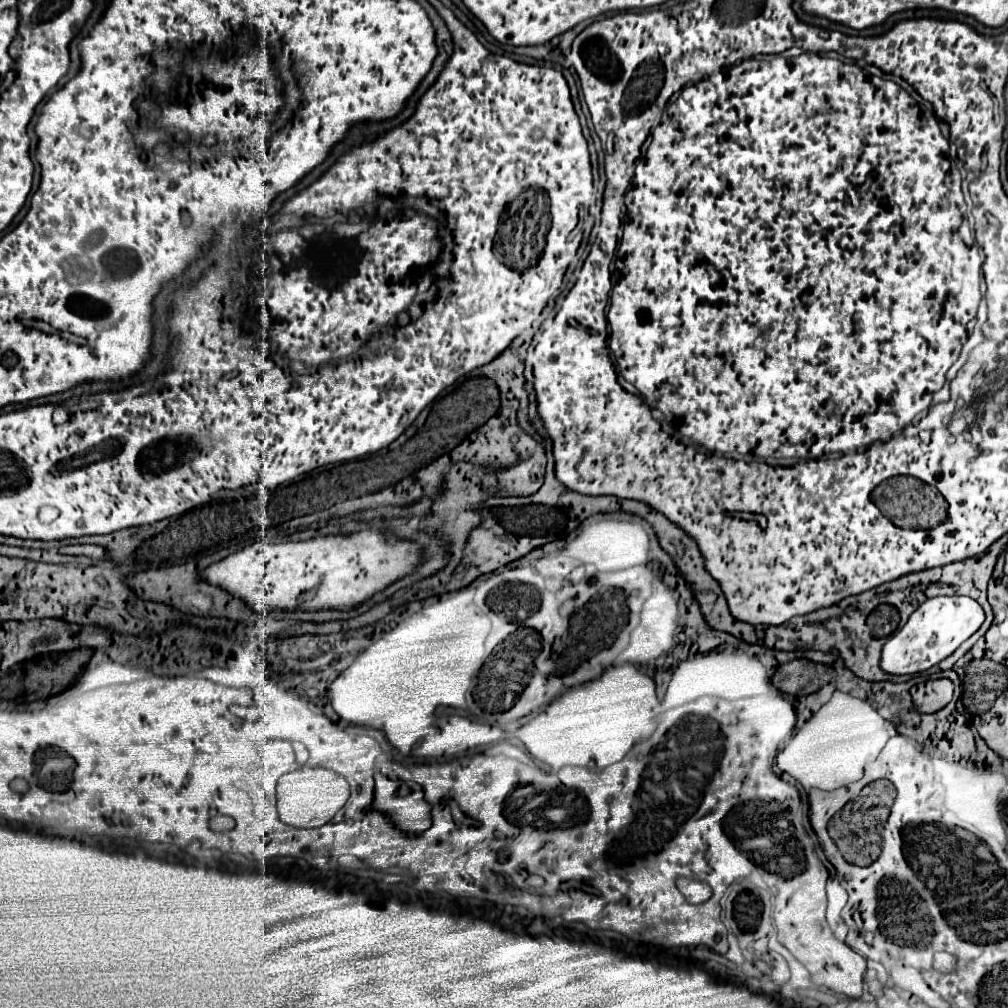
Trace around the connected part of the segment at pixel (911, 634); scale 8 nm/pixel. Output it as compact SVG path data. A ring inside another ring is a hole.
M937 596L923 602L907 620L907 624L887 640L883 646L881 668L889 674L915 674L939 664L943 658L951 656L971 634L975 634L985 622L983 608L967 596ZM925 622L929 626L937 626L935 630L925 630Z

